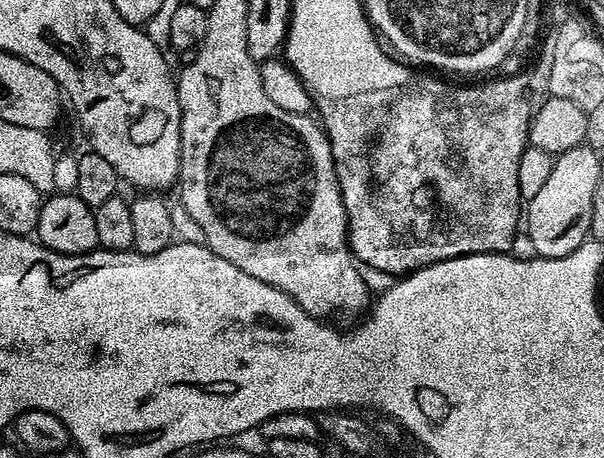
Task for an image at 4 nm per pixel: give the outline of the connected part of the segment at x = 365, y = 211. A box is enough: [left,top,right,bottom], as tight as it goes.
[312,67,548,278]

